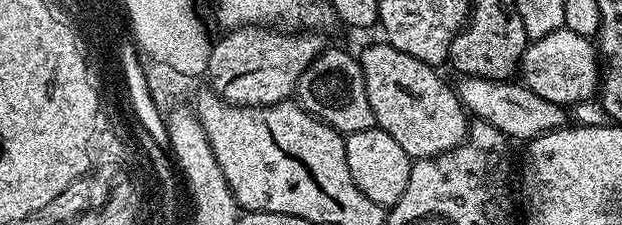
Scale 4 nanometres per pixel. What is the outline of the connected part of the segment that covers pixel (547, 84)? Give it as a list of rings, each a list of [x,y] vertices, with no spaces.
[[[565,26],[547,37],[534,39],[521,54],[520,78],[539,97],[552,103],[574,105],[592,100],[598,94],[603,78],[603,63],[592,38],[579,36]]]

